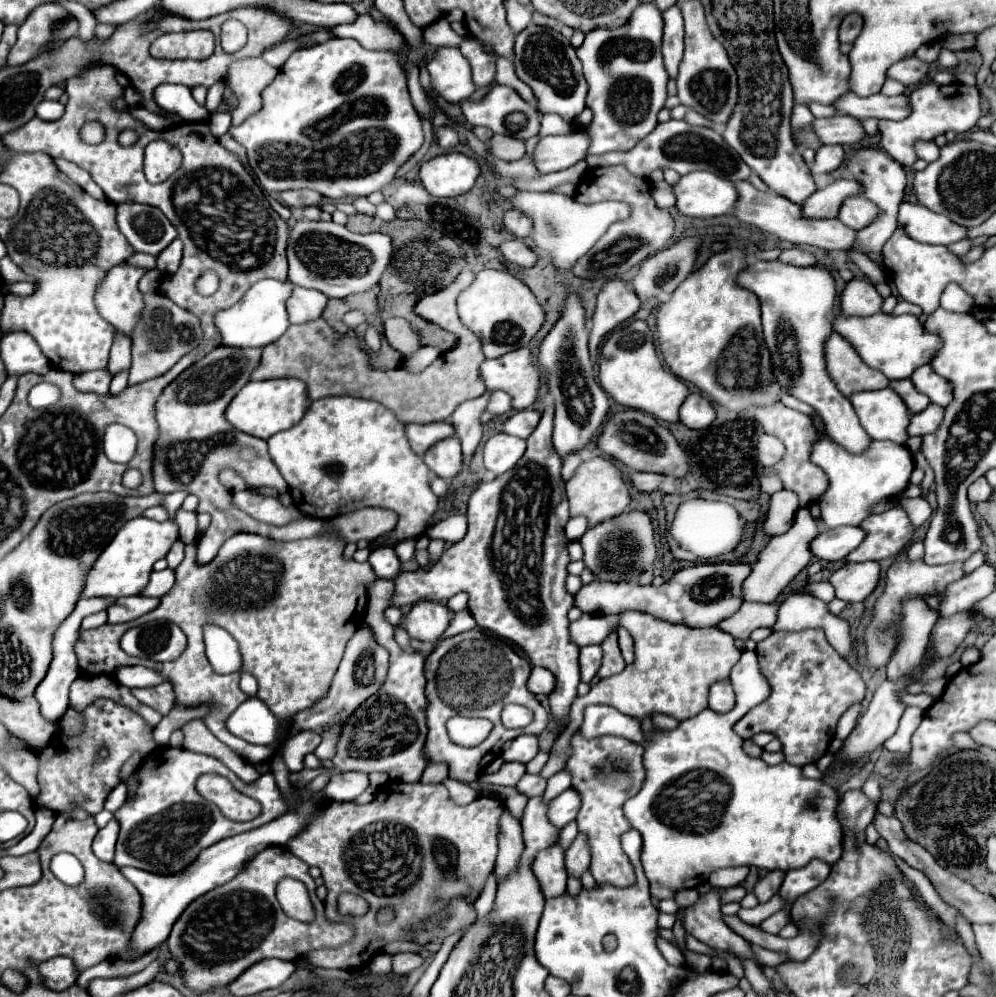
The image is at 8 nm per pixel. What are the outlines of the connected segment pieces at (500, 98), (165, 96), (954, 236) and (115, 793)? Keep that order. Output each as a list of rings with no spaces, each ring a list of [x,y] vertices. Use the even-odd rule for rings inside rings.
[[[494,84],[488,94],[482,98],[482,100],[462,100],[460,102],[462,106],[462,112],[466,116],[466,120],[472,124],[472,126],[486,126],[490,130],[494,130],[494,134],[504,134],[504,136],[514,136],[514,138],[522,138],[522,140],[528,140],[532,136],[538,134],[540,130],[540,112],[528,104],[526,100],[522,100],[518,96],[518,92],[510,86],[500,86],[500,84]]]
[[[160,84],[154,90],[152,100],[158,104],[160,110],[170,112],[170,114],[178,114],[184,122],[186,120],[208,120],[210,118],[210,112],[192,98],[190,88],[186,88],[186,86]]]
[[[910,202],[900,204],[898,226],[904,228],[906,234],[918,242],[942,244],[942,246],[948,246],[952,242],[966,238],[966,232],[968,232],[964,228],[958,228],[958,224],[950,224],[946,216],[938,216],[928,208],[922,208],[920,204],[910,204]]]
[[[120,784],[118,788],[114,788],[114,790],[110,792],[110,796],[106,798],[106,806],[104,806],[104,808],[114,814],[114,812],[124,804],[124,800],[126,800],[126,786]]]

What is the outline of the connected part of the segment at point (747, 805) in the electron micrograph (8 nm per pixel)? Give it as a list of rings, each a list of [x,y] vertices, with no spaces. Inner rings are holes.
[[[744,650],[729,678],[736,695],[734,710],[728,714],[716,714],[708,708],[698,716],[680,722],[676,730],[656,730],[650,742],[644,740],[638,720],[618,712],[612,706],[588,706],[584,710],[584,722],[580,730],[586,738],[612,734],[638,742],[646,748],[646,780],[642,792],[624,804],[624,814],[632,828],[642,834],[642,866],[650,882],[652,898],[674,898],[684,888],[696,888],[704,884],[710,872],[726,866],[758,866],[786,872],[792,868],[802,868],[814,858],[834,864],[834,860],[842,856],[842,828],[838,828],[838,820],[834,820],[834,806],[838,804],[836,790],[822,780],[810,780],[802,776],[802,768],[788,762],[768,766],[760,758],[750,758],[742,750],[742,738],[734,732],[734,724],[748,710],[770,696],[770,684],[760,672],[756,652]],[[800,788],[802,796],[796,796]]]

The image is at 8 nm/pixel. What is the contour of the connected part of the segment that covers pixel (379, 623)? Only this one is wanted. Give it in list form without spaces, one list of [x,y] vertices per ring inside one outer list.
[[[376,580],[368,588],[368,618],[366,624],[370,624],[376,632],[376,640],[380,646],[384,646],[390,652],[390,670],[386,684],[366,700],[354,716],[344,724],[338,752],[334,758],[334,764],[340,772],[386,772],[390,780],[402,780],[402,782],[418,782],[424,768],[426,758],[422,756],[422,748],[426,742],[426,696],[424,696],[424,654],[422,652],[404,652],[396,640],[394,640],[394,626],[386,622],[384,612],[391,604],[391,598],[395,589],[392,580]]]

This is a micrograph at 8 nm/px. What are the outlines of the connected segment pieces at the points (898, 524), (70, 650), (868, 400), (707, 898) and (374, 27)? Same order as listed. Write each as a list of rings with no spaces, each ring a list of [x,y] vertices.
[[[892,506],[882,514],[868,516],[860,528],[866,528],[866,540],[846,556],[848,562],[882,560],[900,554],[914,532],[908,514],[902,506]]]
[[[104,597],[100,598],[80,598],[76,603],[76,608],[72,614],[62,622],[58,634],[54,634],[54,660],[50,664],[50,672],[46,674],[46,678],[42,680],[42,684],[36,688],[36,700],[40,704],[40,714],[44,716],[44,720],[48,722],[58,722],[66,710],[68,710],[68,688],[70,684],[80,676],[80,668],[78,668],[78,660],[76,660],[76,652],[74,652],[74,644],[78,640],[78,632],[80,632],[80,622],[87,613],[95,613],[106,610],[110,606],[110,601]]]
[[[892,390],[858,392],[850,398],[860,424],[872,440],[890,440],[894,444],[906,444],[910,414],[904,400]]]
[[[712,888],[708,894],[700,896],[692,906],[684,910],[684,930],[714,950],[754,958],[748,942],[732,932],[722,920],[720,906],[720,888]]]
[[[369,14],[359,15],[354,24],[338,24],[330,32],[339,38],[356,38],[364,48],[402,48],[402,36],[393,25],[376,22]]]

